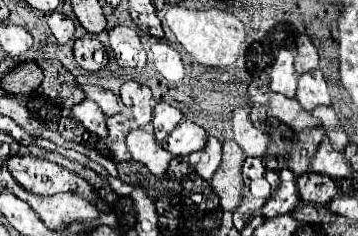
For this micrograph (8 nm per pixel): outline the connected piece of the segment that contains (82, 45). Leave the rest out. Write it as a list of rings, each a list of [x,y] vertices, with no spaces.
[[[93,37],[77,39],[73,53],[75,53],[75,61],[87,71],[99,71],[105,65],[103,45]]]

